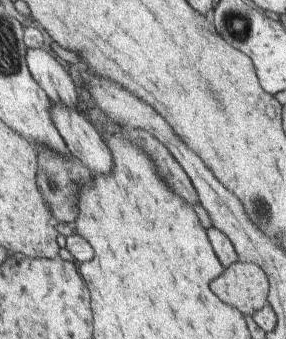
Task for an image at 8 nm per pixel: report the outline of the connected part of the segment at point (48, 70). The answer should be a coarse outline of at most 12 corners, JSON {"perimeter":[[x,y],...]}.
{"perimeter":[[28,48],[26,64],[51,105],[83,107],[72,77],[48,48]]}

